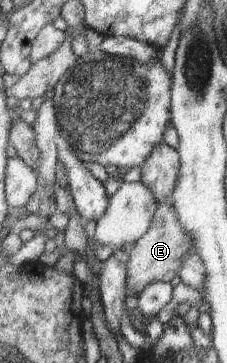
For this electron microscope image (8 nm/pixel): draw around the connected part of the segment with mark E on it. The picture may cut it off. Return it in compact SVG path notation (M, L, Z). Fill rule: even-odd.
M171 202L157 203L150 228L130 247L128 260L128 276L126 276L127 292L138 295L152 282L168 282L179 276L180 266L188 252L196 253L192 238L180 226L180 220L174 212Z

